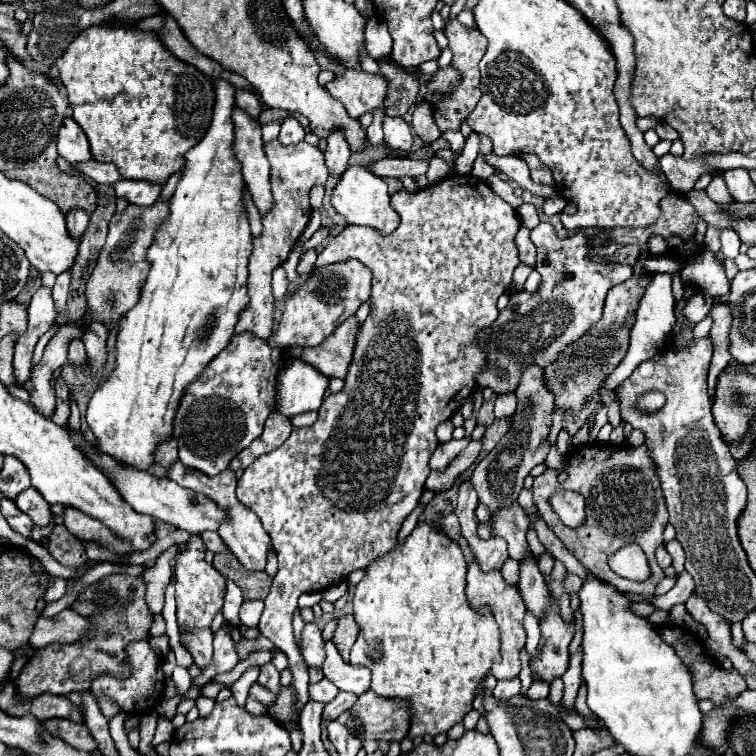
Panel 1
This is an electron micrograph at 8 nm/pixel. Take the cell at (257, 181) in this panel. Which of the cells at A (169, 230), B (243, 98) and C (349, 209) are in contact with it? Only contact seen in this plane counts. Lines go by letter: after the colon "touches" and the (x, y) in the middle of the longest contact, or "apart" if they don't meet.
A: touches (235, 151)
B: touches (246, 113)
C: apart

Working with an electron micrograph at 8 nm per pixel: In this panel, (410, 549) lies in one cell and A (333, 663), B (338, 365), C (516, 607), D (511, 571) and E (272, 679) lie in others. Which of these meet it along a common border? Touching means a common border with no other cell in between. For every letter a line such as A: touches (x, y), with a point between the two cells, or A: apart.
A: touches (368, 669)
B: apart
C: touches (499, 638)
D: apart
E: apart

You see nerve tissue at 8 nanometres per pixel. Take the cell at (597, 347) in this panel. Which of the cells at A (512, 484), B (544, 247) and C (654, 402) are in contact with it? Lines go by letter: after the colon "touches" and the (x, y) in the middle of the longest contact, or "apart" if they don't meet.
A: touches (547, 389)
B: touches (592, 324)
C: apart

